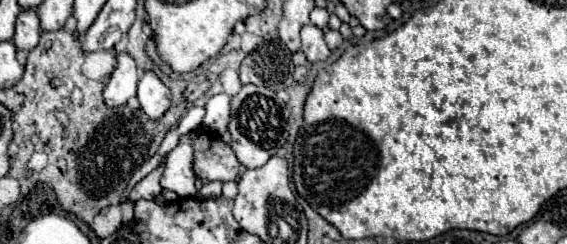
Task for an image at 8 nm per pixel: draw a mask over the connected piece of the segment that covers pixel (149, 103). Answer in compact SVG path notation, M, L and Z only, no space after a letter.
M146 71L138 81L138 101L148 119L158 121L170 109L170 89L152 71Z

